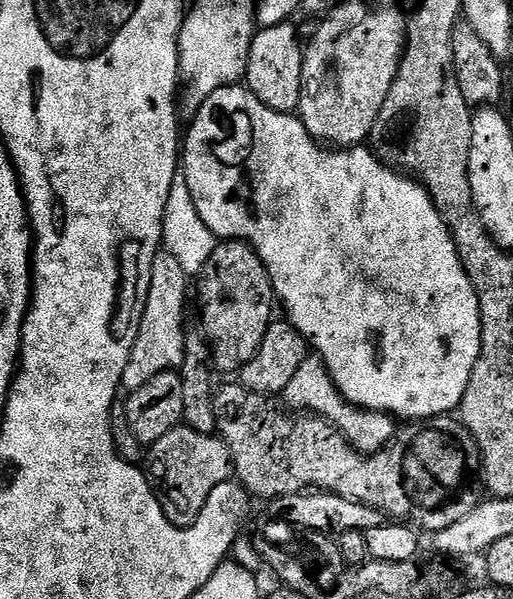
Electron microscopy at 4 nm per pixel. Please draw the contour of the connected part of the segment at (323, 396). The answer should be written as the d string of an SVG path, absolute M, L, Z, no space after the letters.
M316 353L307 354L304 365L300 365L296 377L292 377L292 381L288 381L288 389L284 393L285 399L287 403L285 406L291 412L309 413L328 420L364 456L375 455L377 451L387 447L396 434L394 416L386 415L382 411L365 411L363 407L349 403L344 398L330 376L326 362Z

